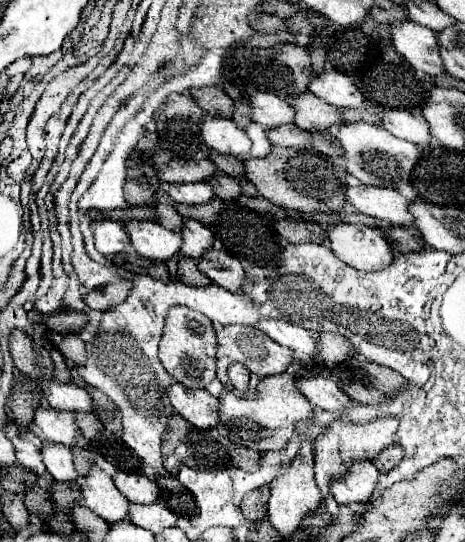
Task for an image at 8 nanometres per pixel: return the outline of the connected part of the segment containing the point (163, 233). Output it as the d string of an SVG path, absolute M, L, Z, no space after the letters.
M131 220L125 224L125 230L129 232L135 252L143 258L167 262L181 250L181 234L167 230L157 222Z

